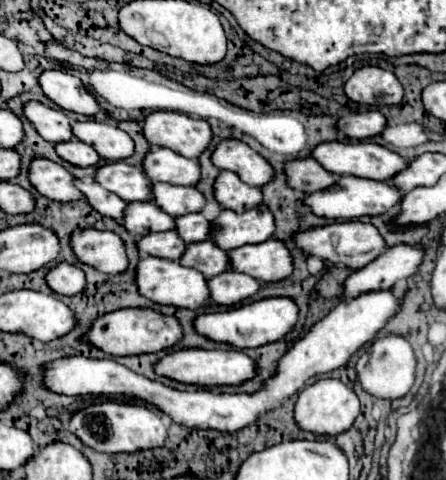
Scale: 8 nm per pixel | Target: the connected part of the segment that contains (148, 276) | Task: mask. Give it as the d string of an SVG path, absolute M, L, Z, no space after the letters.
M144 256L134 274L134 282L138 288L138 294L164 306L176 306L176 308L200 308L210 302L210 292L206 286L206 278L196 272L194 268L184 268L176 260L164 260L164 258L154 258L154 256Z

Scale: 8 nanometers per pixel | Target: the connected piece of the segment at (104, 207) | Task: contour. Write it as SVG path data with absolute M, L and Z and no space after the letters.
M74 180L74 186L84 194L84 198L88 200L88 204L100 212L102 216L110 216L114 220L122 220L122 212L124 212L124 206L126 202L122 202L116 194L100 188L100 184L96 182L82 182L82 180Z

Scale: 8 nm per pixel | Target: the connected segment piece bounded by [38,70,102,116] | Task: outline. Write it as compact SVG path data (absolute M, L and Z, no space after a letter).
M44 70L38 76L38 84L40 84L42 92L64 110L72 110L72 112L86 114L86 116L94 116L94 114L102 112L98 102L94 100L94 96L80 82L80 78L76 78L68 72Z

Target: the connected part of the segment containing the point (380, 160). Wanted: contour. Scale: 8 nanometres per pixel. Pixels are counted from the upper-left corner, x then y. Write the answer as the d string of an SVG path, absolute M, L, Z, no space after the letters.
M320 142L318 146L312 148L310 156L328 172L332 174L352 174L352 176L358 176L358 178L370 178L370 180L388 180L392 178L396 172L404 170L406 168L406 160L400 158L396 152L390 152L388 148L384 146L378 146L378 144L342 144L342 142Z

